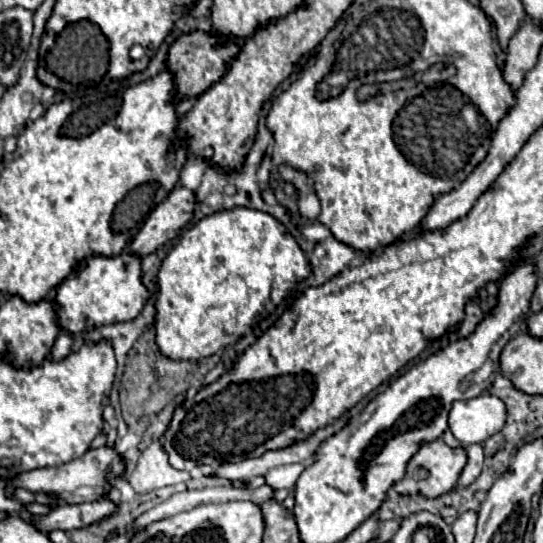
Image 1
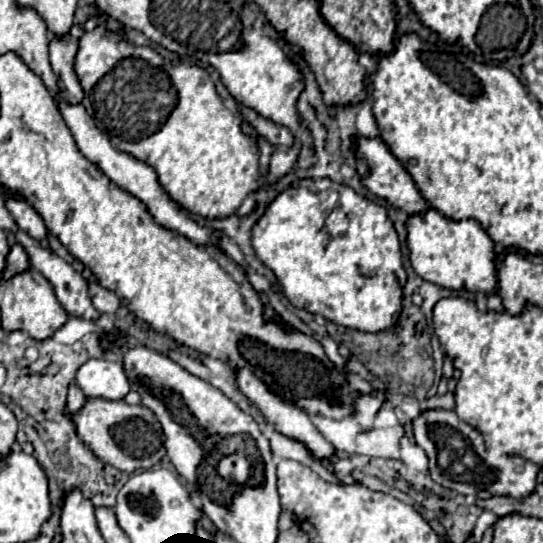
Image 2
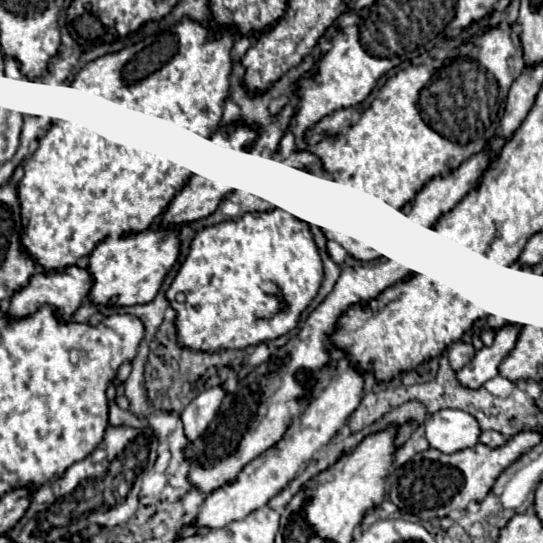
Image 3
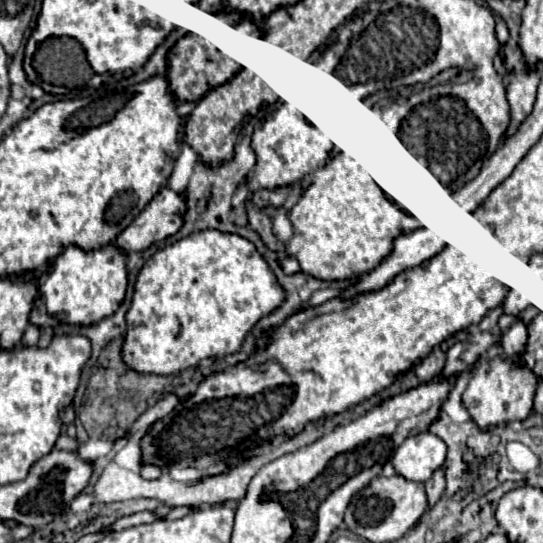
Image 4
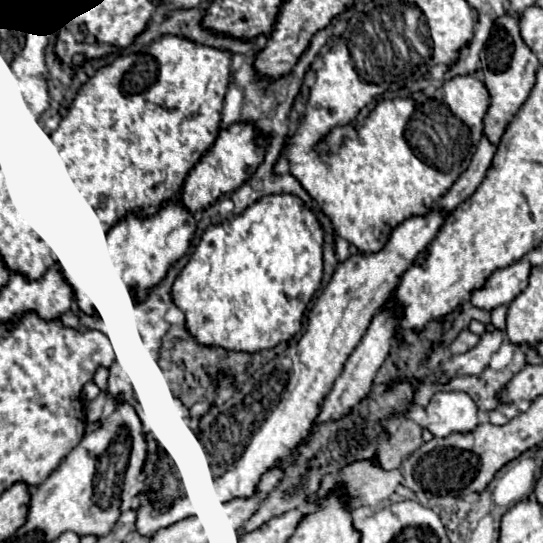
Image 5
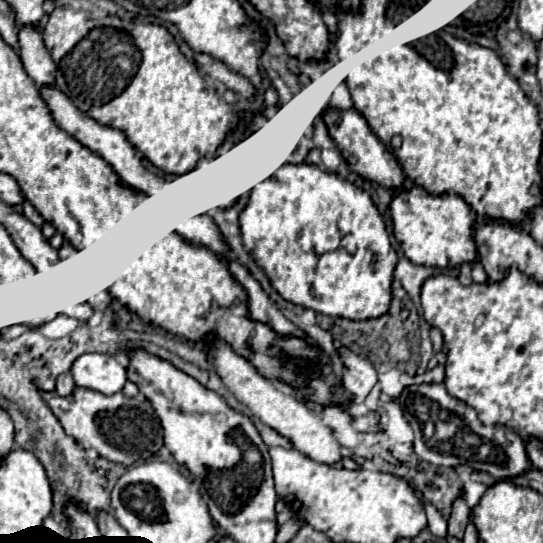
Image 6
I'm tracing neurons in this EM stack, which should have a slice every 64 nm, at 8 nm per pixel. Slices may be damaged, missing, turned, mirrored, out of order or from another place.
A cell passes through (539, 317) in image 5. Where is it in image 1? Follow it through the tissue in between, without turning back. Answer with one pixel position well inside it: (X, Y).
(539, 368)

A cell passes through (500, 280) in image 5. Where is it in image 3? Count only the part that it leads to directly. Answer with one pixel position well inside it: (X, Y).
(539, 246)

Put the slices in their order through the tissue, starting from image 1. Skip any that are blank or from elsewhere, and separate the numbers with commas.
1, 4, 2, 6, 3, 5

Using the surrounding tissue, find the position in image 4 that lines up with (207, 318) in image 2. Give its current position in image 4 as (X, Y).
(322, 378)

